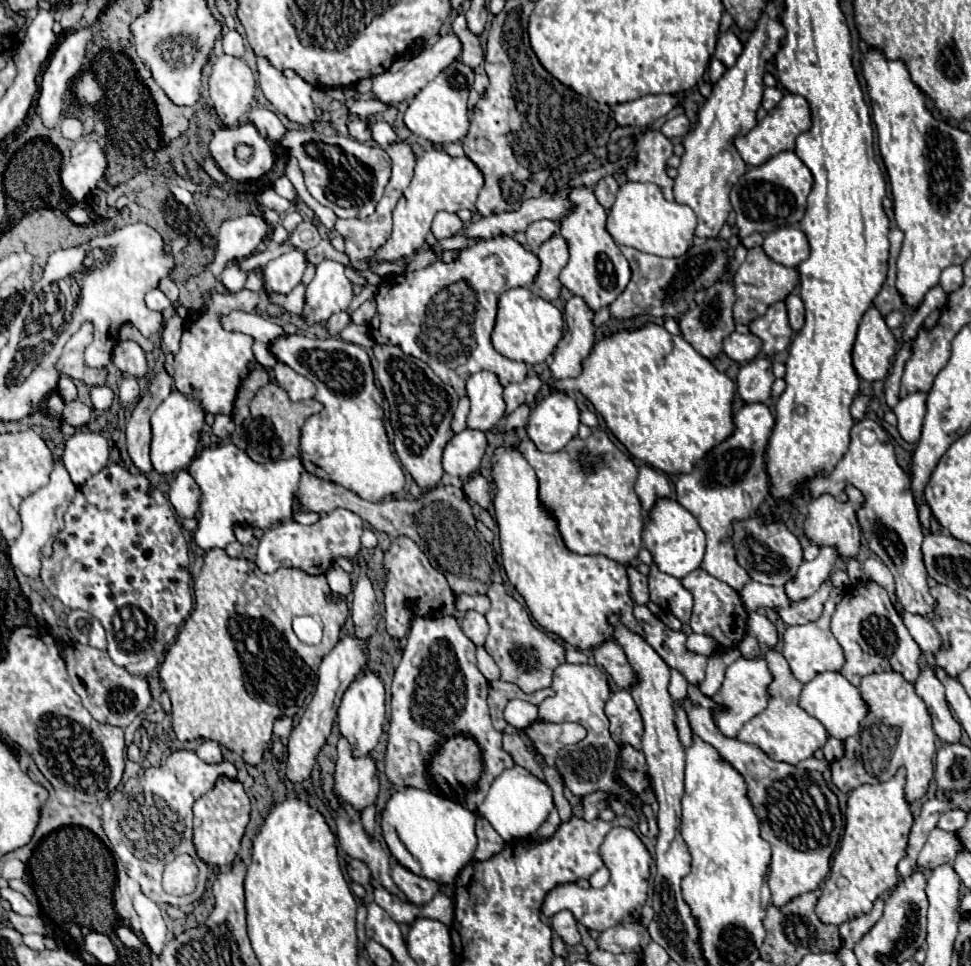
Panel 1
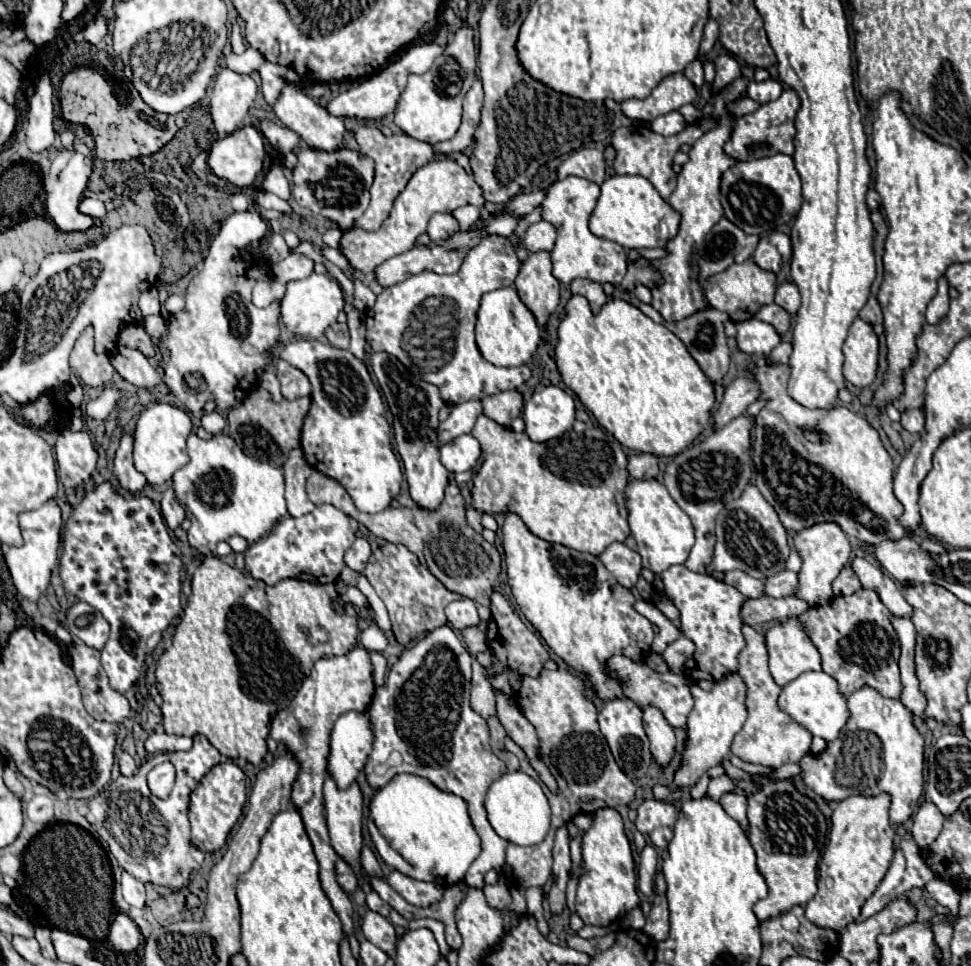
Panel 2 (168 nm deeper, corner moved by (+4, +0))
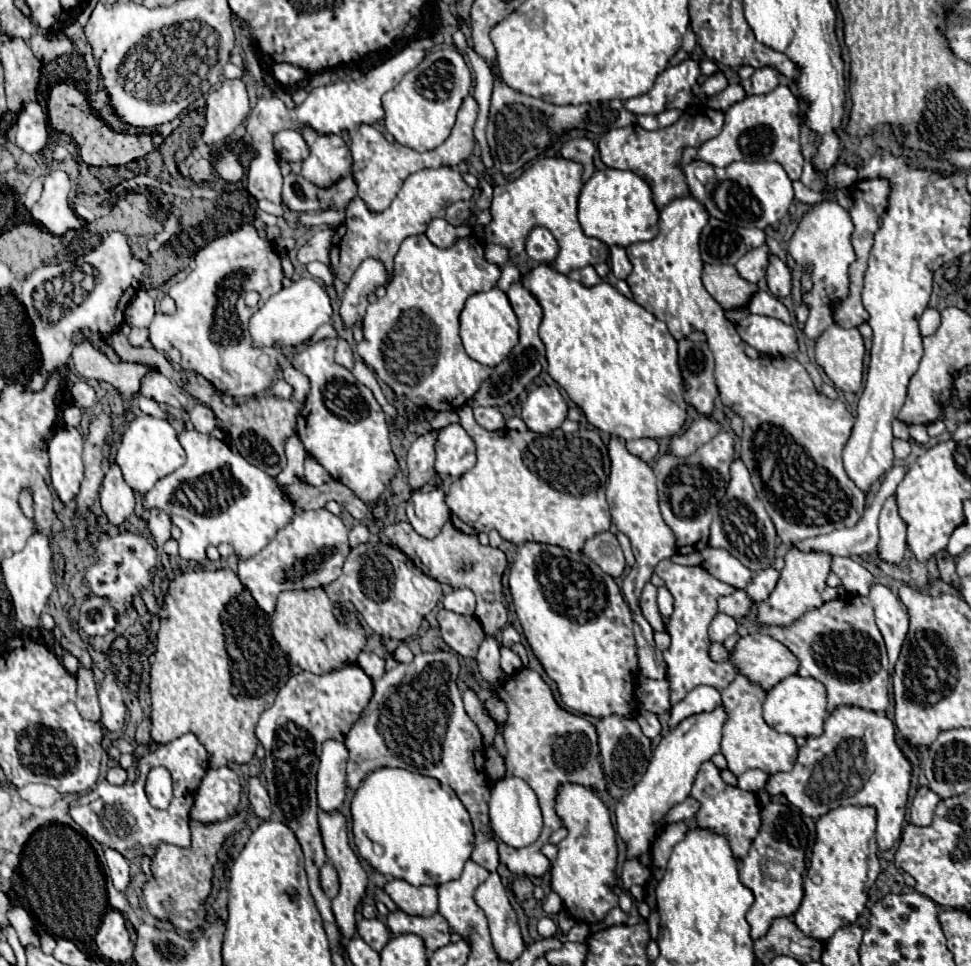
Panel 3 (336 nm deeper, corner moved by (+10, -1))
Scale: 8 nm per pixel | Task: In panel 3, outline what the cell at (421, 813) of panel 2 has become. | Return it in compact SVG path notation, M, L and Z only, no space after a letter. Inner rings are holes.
M378 768L370 772L354 792L350 814L360 856L380 874L402 878L412 886L438 886L458 878L474 850L472 822L454 790L410 770Z

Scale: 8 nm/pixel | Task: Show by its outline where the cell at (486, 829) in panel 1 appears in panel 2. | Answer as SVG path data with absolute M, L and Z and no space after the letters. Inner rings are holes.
M450 625L436 627L414 647L406 649L390 667L386 683L374 693L370 705L374 749L364 771L374 789L382 789L400 773L410 773L428 779L446 793L462 797L468 803L472 825L482 839L482 851L470 865L464 883L484 889L484 875L490 869L502 869L506 863L508 841L494 833L484 809L484 793L492 781L506 773L506 765L490 749L486 719L470 707L470 681L472 655ZM380 765L386 767L386 775L376 773Z

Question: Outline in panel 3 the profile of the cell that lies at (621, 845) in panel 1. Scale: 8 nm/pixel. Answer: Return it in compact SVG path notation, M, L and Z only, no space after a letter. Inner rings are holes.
M566 782L560 784L554 810L566 826L568 836L558 842L558 856L550 866L550 886L562 898L566 910L574 920L596 924L604 920L612 908L618 906L618 896L610 890L610 886L616 882L614 868L618 848L608 808L590 788Z

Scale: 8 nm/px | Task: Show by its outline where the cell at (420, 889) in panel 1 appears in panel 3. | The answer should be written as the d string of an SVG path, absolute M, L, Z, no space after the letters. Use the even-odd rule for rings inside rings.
M390 878L384 892L406 914L430 916L438 912L438 892L434 886L412 886L406 880Z

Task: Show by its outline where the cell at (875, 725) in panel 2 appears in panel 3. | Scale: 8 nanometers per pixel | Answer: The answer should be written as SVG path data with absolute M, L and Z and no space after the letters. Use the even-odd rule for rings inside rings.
M840 706L824 722L822 738L820 736L810 738L806 746L798 750L798 760L794 762L794 768L790 772L772 774L768 778L766 792L770 796L778 796L778 794L786 796L790 804L794 804L798 810L802 810L802 814L810 818L820 818L828 810L834 810L838 806L874 806L876 818L878 818L878 826L876 826L878 848L882 852L890 850L902 834L906 800L908 800L908 790L910 790L910 776L912 776L912 766L902 754L902 750L898 748L894 734L896 734L894 724L884 714L866 712L854 706Z

